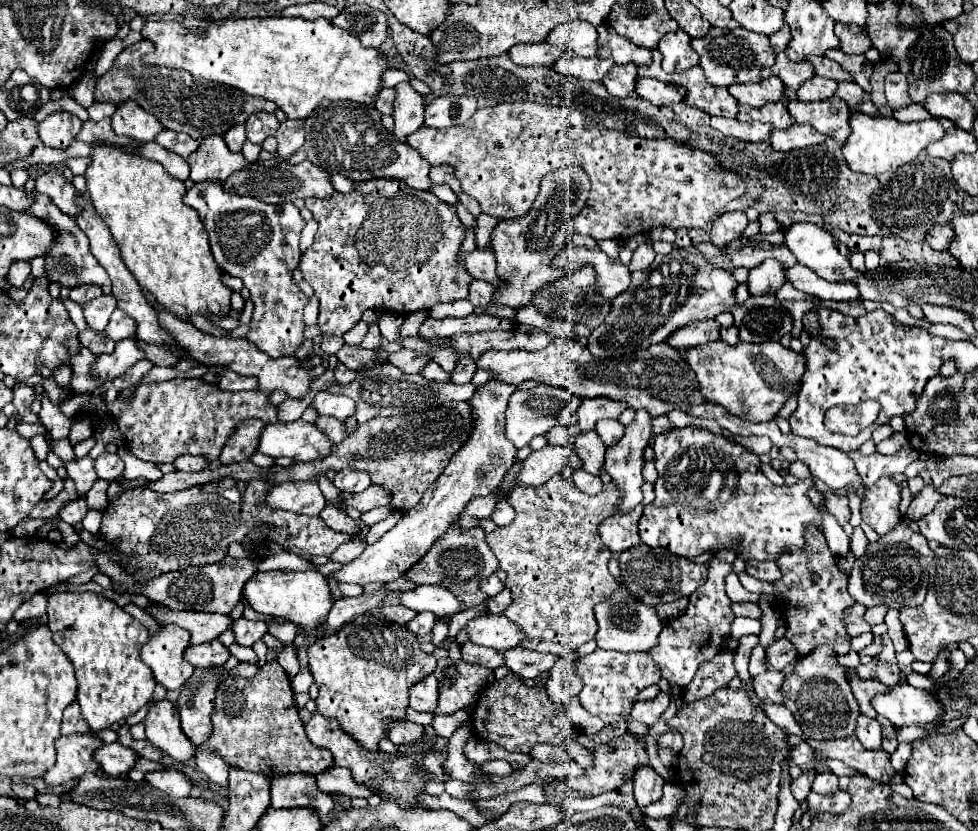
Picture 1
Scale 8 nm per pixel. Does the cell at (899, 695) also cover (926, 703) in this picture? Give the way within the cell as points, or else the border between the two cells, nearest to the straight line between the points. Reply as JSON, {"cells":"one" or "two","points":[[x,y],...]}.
{"cells":"one","points":[[913,704]]}

